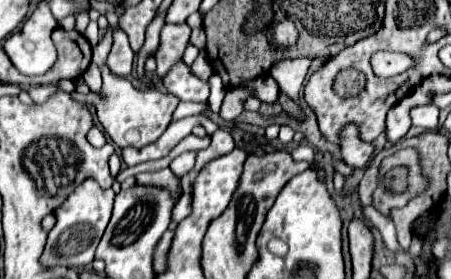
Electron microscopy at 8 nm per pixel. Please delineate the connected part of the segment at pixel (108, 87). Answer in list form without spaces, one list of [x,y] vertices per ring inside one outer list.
[[[102,65],[102,79],[104,79],[102,97],[96,95],[96,93],[84,95],[77,91],[73,91],[71,97],[82,101],[82,104],[94,103],[96,105],[98,121],[104,125],[104,131],[110,135],[110,139],[118,147],[140,149],[140,147],[146,147],[146,145],[158,141],[158,137],[166,131],[168,123],[172,121],[172,113],[178,105],[178,97],[174,97],[170,93],[162,93],[158,89],[140,91],[140,89],[132,87],[132,83],[128,79],[112,75],[108,65]]]

